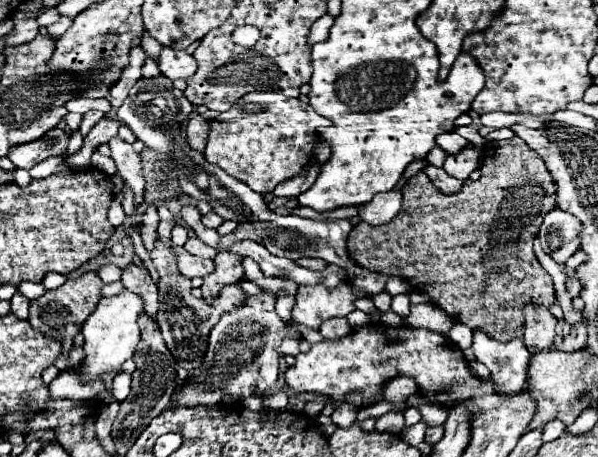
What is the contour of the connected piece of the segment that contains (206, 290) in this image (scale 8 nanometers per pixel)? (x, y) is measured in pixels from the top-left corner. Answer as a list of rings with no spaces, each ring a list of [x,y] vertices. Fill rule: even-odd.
[[[218,252],[216,258],[214,258],[214,272],[210,272],[208,276],[202,278],[204,280],[204,284],[200,286],[202,296],[208,302],[212,302],[222,286],[234,284],[242,278],[244,278],[242,256],[232,254],[232,252]]]

